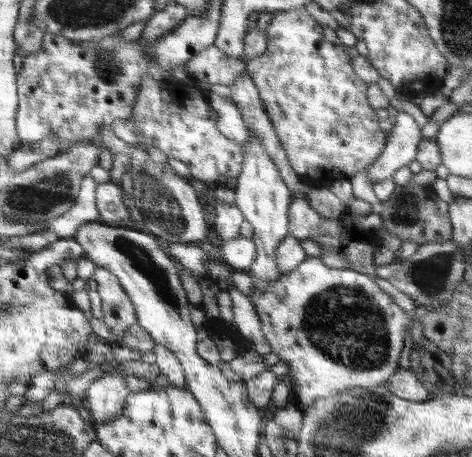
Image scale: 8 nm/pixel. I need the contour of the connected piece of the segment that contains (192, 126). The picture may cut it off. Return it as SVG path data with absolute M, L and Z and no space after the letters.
M145 73L140 78L136 99L133 103L132 118L135 121L125 122L117 119L110 124L110 128L117 138L124 140L127 145L140 146L141 148L159 148L167 154L168 158L177 158L185 162L189 167L191 176L201 180L206 184L234 181L239 176L244 161L244 150L241 144L237 144L233 139L227 138L218 128L214 117L214 108L207 100L187 100L189 94L183 92L169 92L165 90L161 83L158 83L150 73Z

